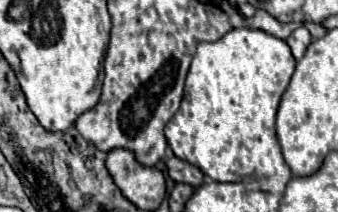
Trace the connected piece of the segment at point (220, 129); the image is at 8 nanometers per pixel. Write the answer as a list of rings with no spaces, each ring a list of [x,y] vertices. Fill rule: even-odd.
[[[238,28],[226,32],[216,42],[200,42],[186,78],[180,110],[164,128],[164,136],[174,156],[198,166],[208,178],[216,182],[240,180],[252,190],[282,194],[288,180],[292,178],[292,172],[282,158],[274,124],[280,96],[290,82],[294,66],[296,60],[290,52],[290,46],[284,40],[274,38],[262,30]]]

